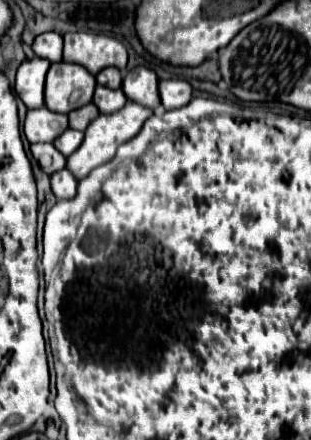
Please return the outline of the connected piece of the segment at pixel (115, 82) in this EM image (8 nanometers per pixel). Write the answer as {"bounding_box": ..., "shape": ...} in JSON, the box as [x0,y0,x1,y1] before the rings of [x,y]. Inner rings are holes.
{"bounding_box":[97,67,121,89],"shape":[[[105,67],[97,75],[97,83],[109,89],[119,89],[121,87],[121,71],[117,67]]]}

